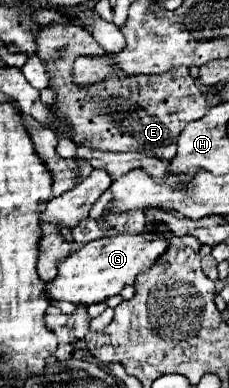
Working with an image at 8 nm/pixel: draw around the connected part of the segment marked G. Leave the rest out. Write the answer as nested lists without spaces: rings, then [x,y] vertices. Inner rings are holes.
[[[144,229],[142,233],[116,233],[84,245],[58,263],[58,277],[46,285],[48,299],[92,305],[118,295],[126,285],[134,285],[136,277],[148,271],[158,257],[166,253],[168,243],[162,239],[156,229]]]

